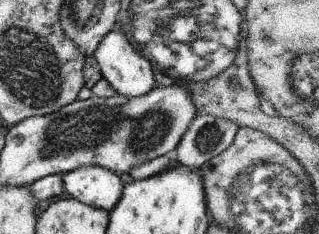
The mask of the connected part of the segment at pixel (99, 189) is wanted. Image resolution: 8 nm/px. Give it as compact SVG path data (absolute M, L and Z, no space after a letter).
M85 165L62 175L64 191L83 204L108 212L114 209L124 186L120 176L105 167Z

